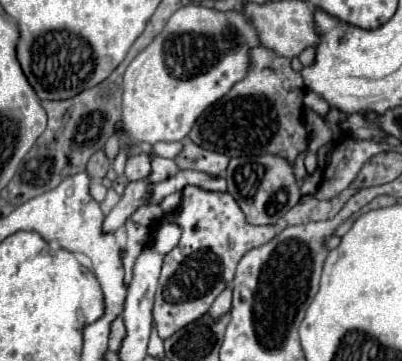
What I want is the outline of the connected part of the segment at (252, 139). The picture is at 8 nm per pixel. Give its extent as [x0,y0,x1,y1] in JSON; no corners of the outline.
[188,47,308,165]

